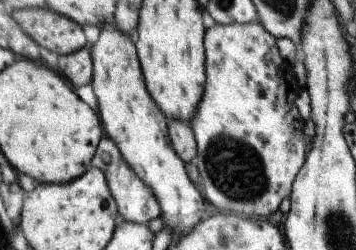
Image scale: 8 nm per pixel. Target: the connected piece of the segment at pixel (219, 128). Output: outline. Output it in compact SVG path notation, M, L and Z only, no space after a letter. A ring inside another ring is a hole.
M209 22L208 29L205 32L205 59L207 68L205 93L197 108L197 113L191 120L191 125L197 138L197 158L195 164L203 180L203 192L205 193L206 199L216 206L218 210L238 213L244 217L268 216L268 214L272 214L278 208L280 200L289 196L292 181L298 169L302 166L307 151L308 140L302 132L304 122L301 120L294 104L297 94L302 88L298 86L290 64L280 56L276 44L274 44L274 38L270 36L270 32L261 23L218 24Z

